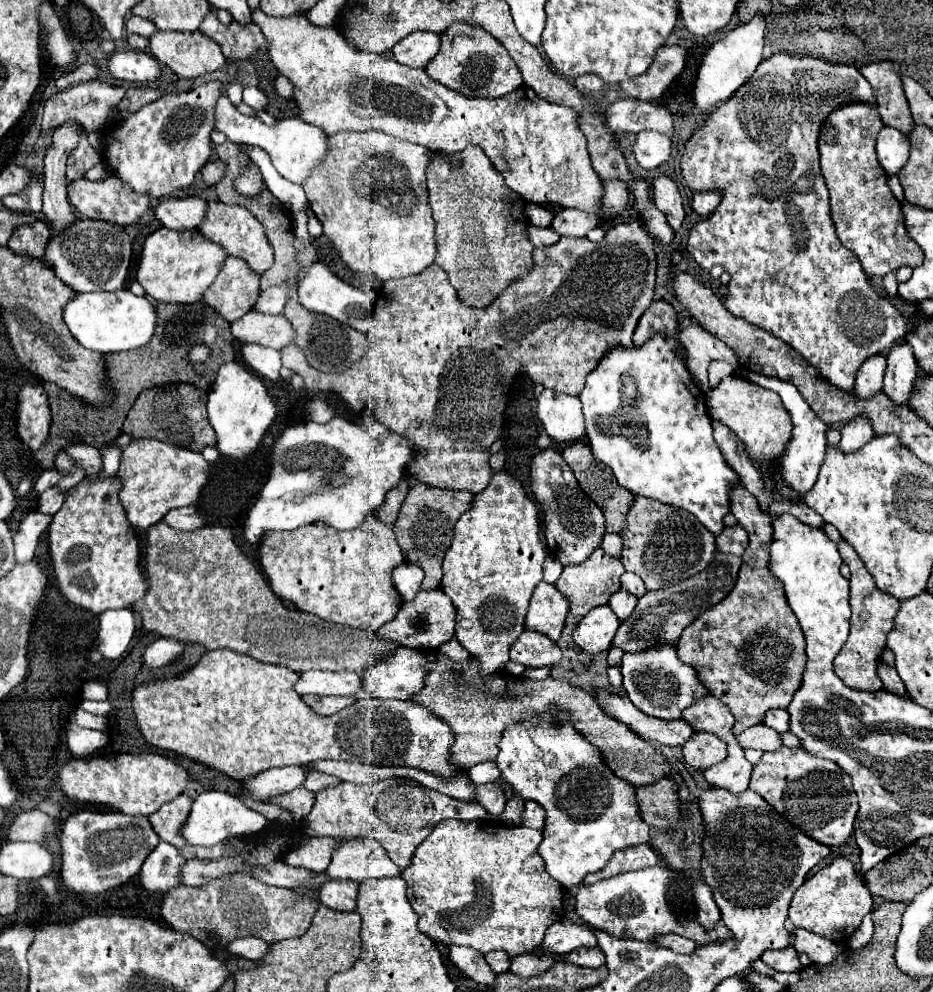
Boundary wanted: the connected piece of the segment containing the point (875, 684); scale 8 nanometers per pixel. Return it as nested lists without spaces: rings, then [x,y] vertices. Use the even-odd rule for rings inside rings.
[[[838,543],[838,551],[844,559],[844,563],[850,567],[852,577],[850,577],[850,607],[852,607],[852,619],[850,619],[850,637],[840,649],[838,657],[834,659],[834,669],[836,675],[852,689],[868,689],[868,691],[878,691],[882,689],[880,677],[876,675],[876,665],[880,659],[880,651],[886,647],[886,633],[892,629],[892,619],[896,611],[900,609],[900,601],[884,591],[880,591],[860,561],[860,557],[854,553],[854,549],[846,543]]]

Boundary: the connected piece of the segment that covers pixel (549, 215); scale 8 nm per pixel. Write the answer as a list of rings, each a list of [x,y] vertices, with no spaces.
[[[526,203],[526,217],[532,225],[538,225],[538,227],[544,227],[544,225],[550,225],[550,221],[554,219],[554,213],[550,207],[546,205],[540,205],[540,203]]]

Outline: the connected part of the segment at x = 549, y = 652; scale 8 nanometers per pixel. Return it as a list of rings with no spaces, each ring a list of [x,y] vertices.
[[[524,631],[510,647],[510,661],[524,667],[556,667],[562,661],[562,651],[546,635]]]

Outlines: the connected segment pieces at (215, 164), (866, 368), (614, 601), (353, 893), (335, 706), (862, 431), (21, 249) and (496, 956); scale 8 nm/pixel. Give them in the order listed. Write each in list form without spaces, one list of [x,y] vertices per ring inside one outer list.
[[[212,157],[210,163],[208,163],[208,167],[204,167],[204,171],[202,171],[202,177],[204,177],[206,185],[214,187],[224,177],[224,171],[226,171],[226,165],[220,159]]]
[[[876,353],[872,357],[868,357],[856,375],[856,395],[864,395],[868,399],[868,395],[874,395],[876,391],[882,389],[882,379],[884,379],[884,367],[886,367],[886,355]]]
[[[620,589],[620,591],[616,591],[616,595],[612,595],[612,599],[610,599],[608,603],[610,603],[612,611],[618,615],[618,619],[624,621],[624,619],[628,619],[630,613],[634,611],[636,601],[638,601],[638,599],[636,599],[634,595],[630,595],[628,591]]]
[[[328,879],[320,887],[320,903],[336,909],[336,911],[354,911],[358,899],[358,883],[356,881],[340,881]]]
[[[304,695],[304,697],[302,697],[302,701],[304,701],[314,713],[324,715],[324,717],[334,715],[334,713],[338,713],[340,709],[350,707],[356,699],[358,699],[358,697],[354,697],[354,699],[348,699],[348,697],[314,697],[314,695]]]
[[[852,419],[852,423],[846,423],[840,433],[842,433],[842,439],[838,443],[838,451],[846,453],[846,455],[858,451],[874,437],[874,431],[872,431],[868,419]]]
[[[34,221],[34,225],[22,225],[18,227],[10,241],[8,249],[16,255],[26,255],[32,259],[44,261],[44,251],[52,239],[52,233],[44,221]]]
[[[492,951],[492,953],[488,953],[488,955],[486,955],[486,961],[488,961],[488,965],[490,965],[494,971],[498,971],[498,973],[508,971],[508,955],[506,955],[504,951]]]

